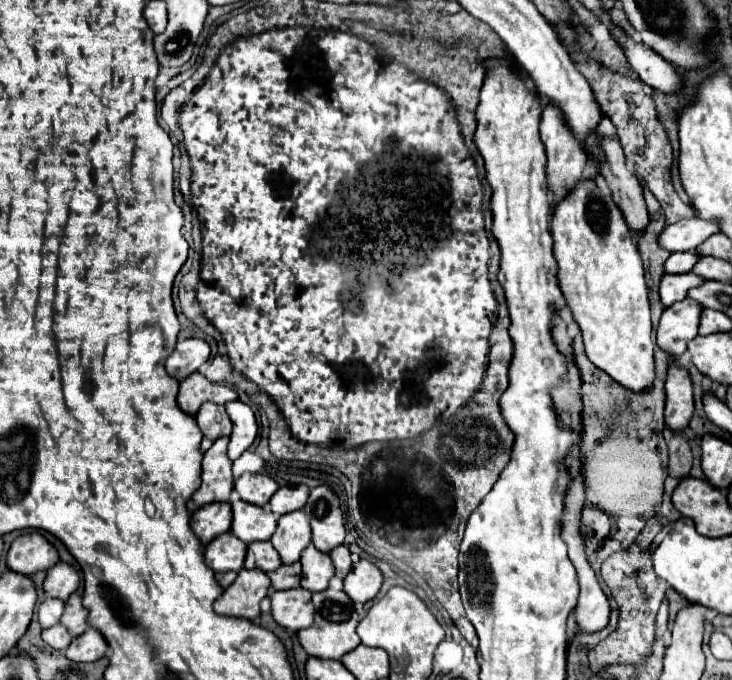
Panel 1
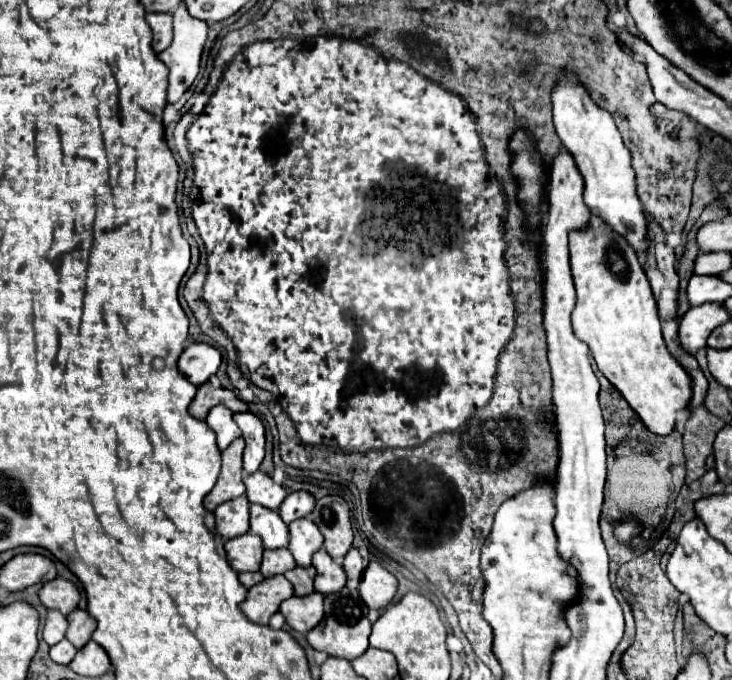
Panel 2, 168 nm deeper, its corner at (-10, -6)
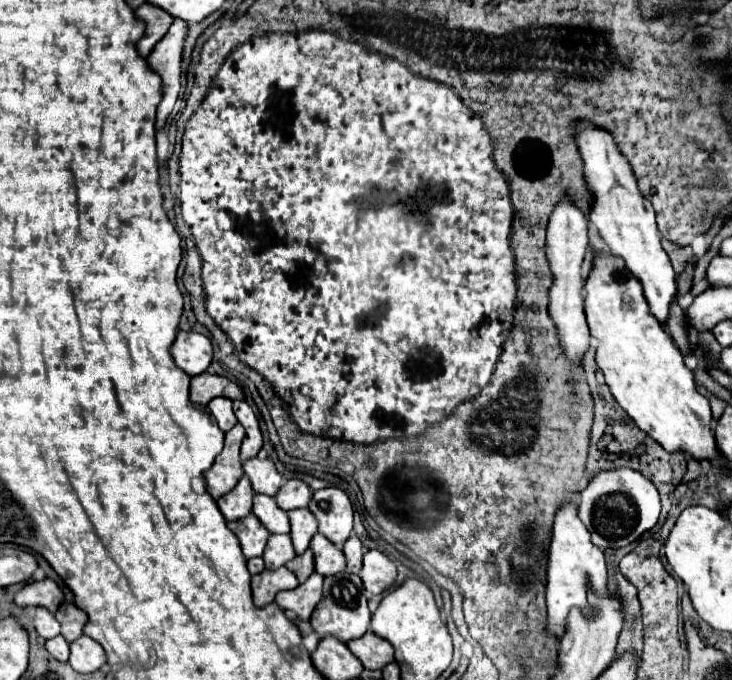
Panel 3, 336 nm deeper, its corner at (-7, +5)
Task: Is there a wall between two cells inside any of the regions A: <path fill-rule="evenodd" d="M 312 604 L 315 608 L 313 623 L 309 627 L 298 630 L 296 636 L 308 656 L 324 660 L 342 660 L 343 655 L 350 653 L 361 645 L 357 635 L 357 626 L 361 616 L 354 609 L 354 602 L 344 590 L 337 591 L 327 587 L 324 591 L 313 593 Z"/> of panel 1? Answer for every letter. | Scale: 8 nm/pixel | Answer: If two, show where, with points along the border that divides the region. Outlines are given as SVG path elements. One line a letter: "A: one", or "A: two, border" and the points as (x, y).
A: one

